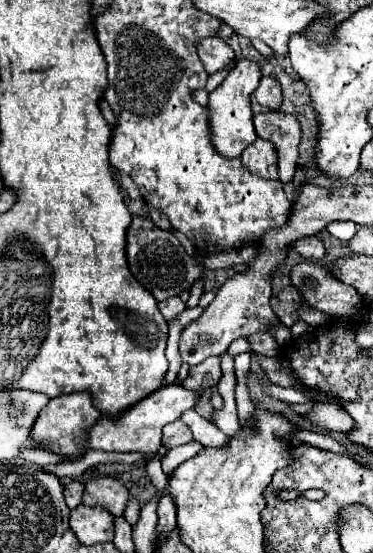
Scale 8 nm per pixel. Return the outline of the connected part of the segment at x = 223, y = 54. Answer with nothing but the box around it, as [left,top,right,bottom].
[198,38,234,74]

